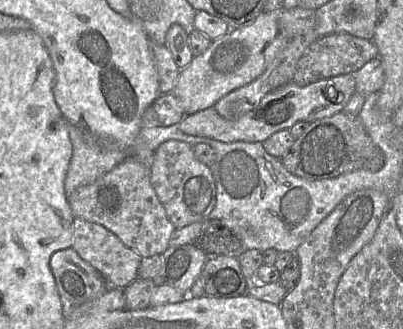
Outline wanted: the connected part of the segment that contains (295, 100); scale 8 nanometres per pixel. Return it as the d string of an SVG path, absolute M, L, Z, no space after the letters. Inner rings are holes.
M352 73L322 79L306 86L290 82L268 92L254 109L237 120L227 120L210 107L185 115L178 126L185 134L225 143L238 141L262 143L278 131L289 130L297 122L312 123L341 112L355 92L355 79Z

